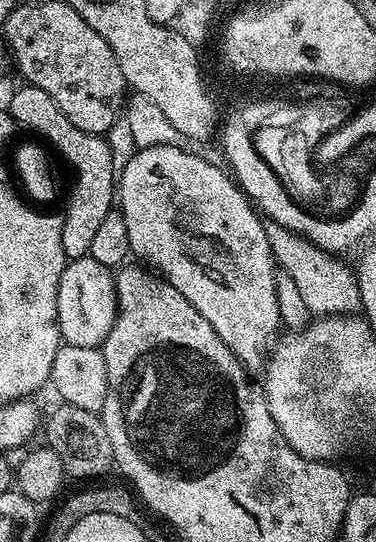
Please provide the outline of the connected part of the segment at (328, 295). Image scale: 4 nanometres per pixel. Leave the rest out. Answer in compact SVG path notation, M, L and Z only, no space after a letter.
M265 221L266 240L270 240L272 255L276 257L276 265L290 280L294 280L294 288L306 304L309 315L327 316L329 314L356 314L360 310L360 289L356 283L356 271L351 265L348 266L343 257L328 254L319 250L313 242L307 242L300 234L295 234L290 228L282 228L282 224Z

